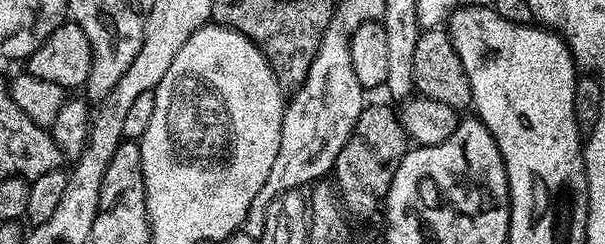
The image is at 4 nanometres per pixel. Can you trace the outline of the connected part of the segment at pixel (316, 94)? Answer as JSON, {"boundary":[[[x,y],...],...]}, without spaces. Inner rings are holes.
{"boundary":[[[334,21],[328,26],[306,79],[285,104],[278,153],[266,183],[251,203],[253,209],[260,209],[260,223],[264,221],[265,212],[276,197],[305,188],[304,185],[309,186],[321,180],[327,176],[324,174],[329,174],[335,168],[336,159],[365,107],[366,91],[354,74],[349,36],[347,28],[339,22]]]}

